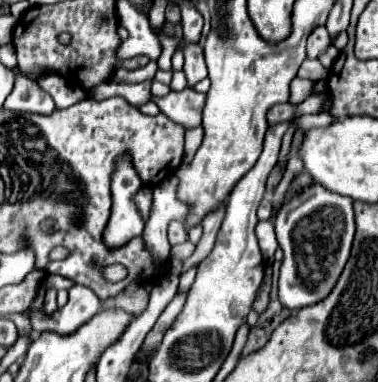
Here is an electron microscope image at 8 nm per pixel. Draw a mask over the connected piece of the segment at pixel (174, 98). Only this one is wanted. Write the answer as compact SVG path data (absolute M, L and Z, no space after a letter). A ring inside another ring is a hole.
M191 88L181 92L169 92L165 98L153 98L153 102L159 106L167 118L181 124L185 130L201 126L201 112L205 106L205 94L195 92Z

